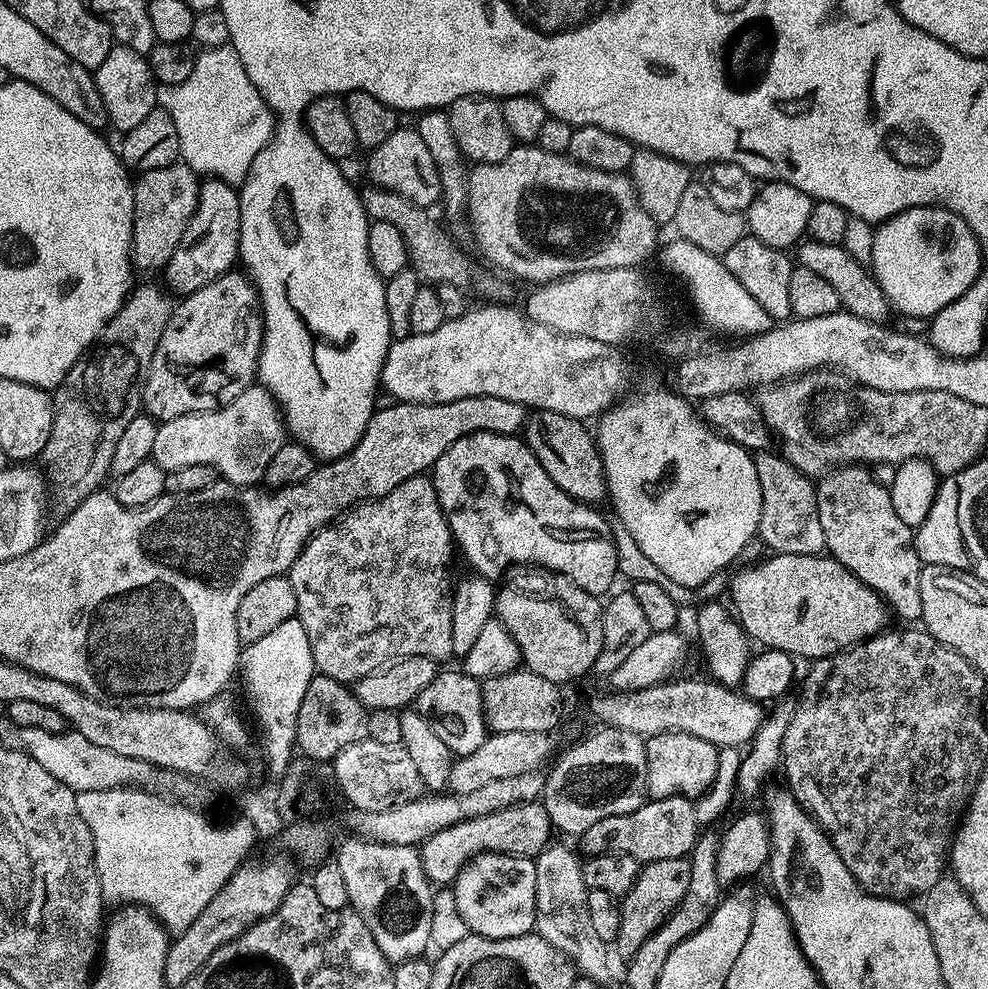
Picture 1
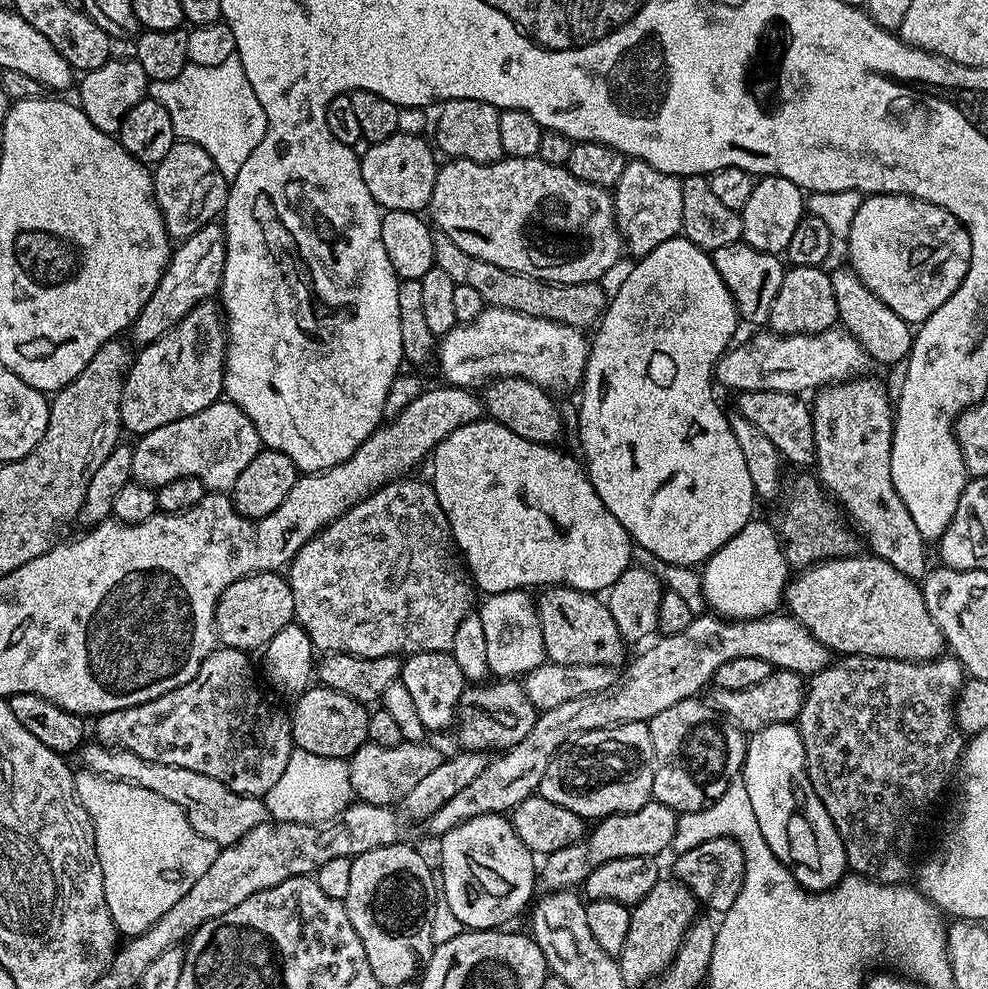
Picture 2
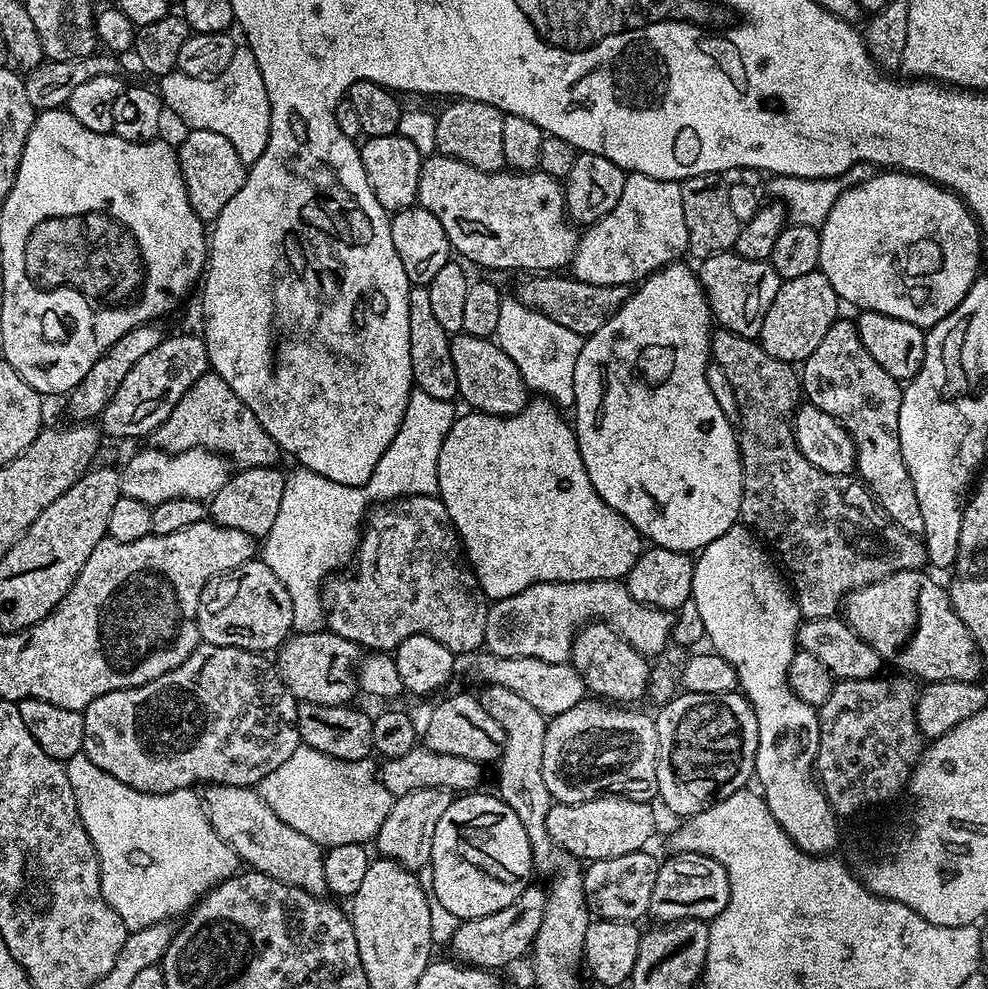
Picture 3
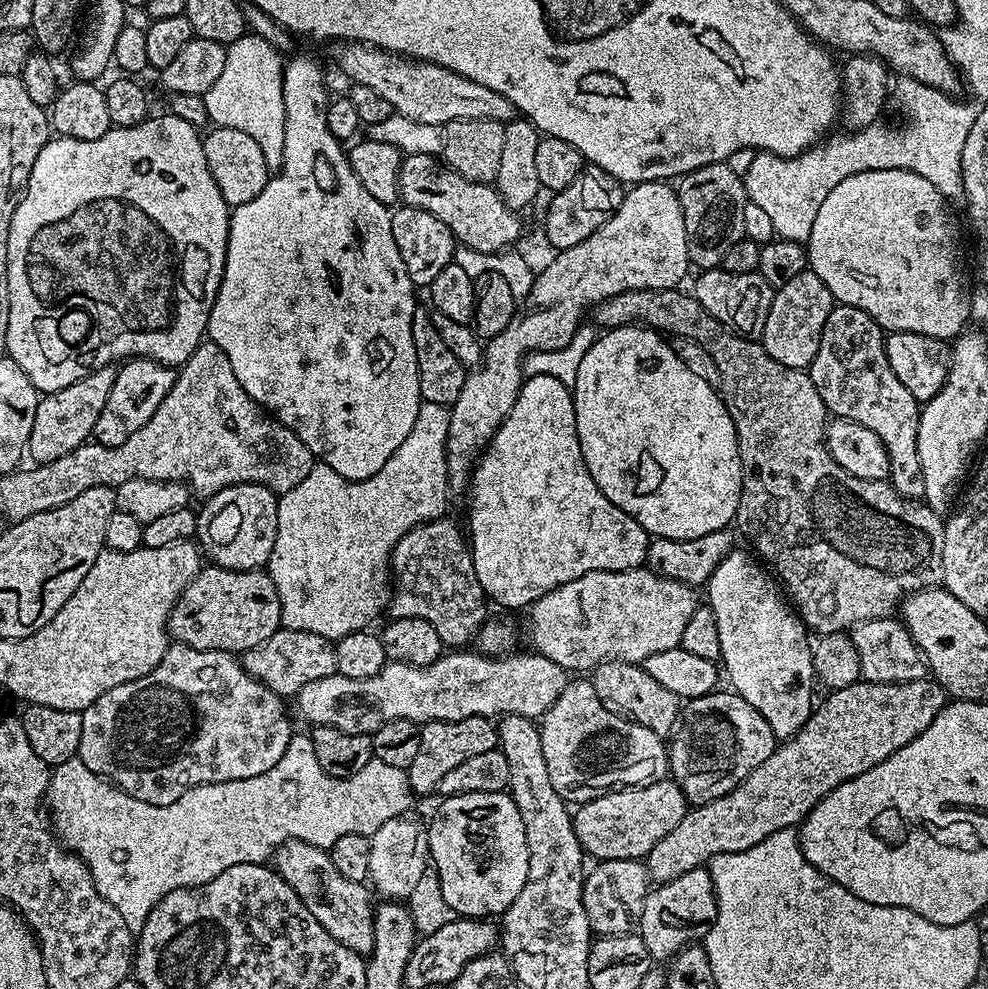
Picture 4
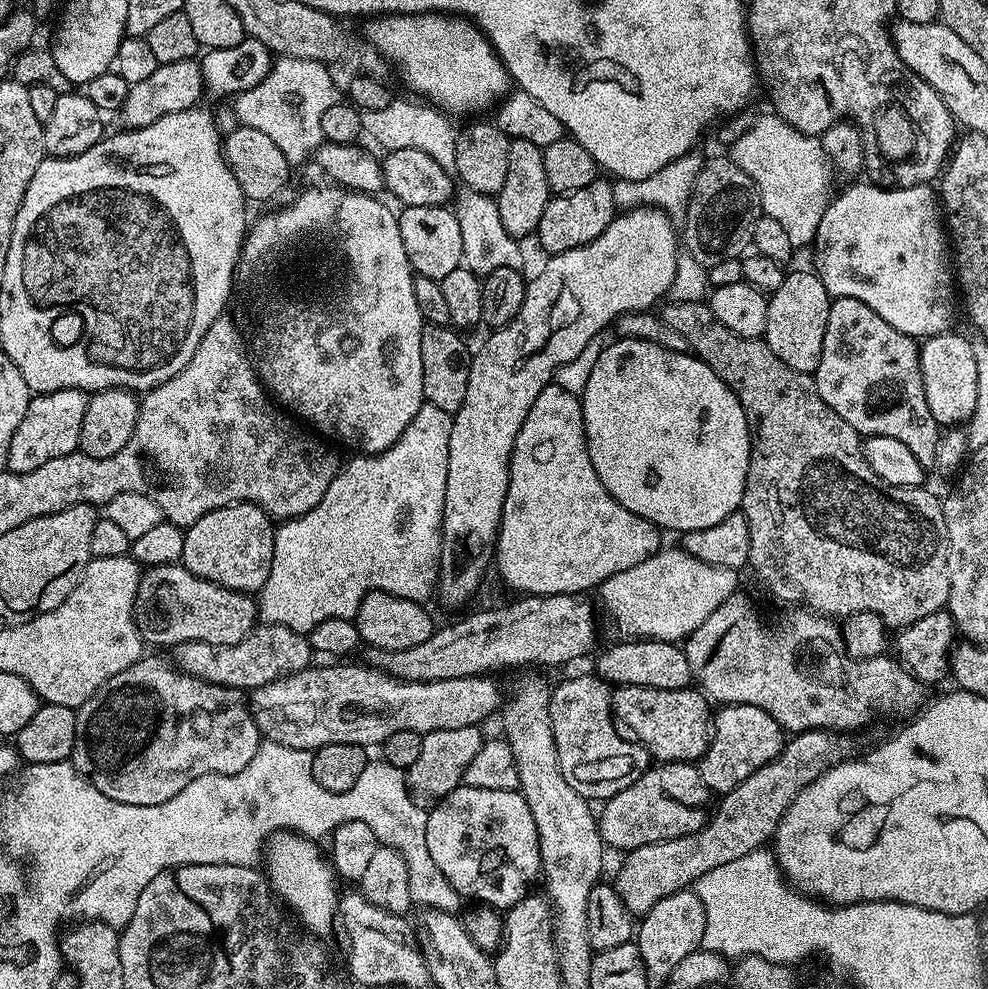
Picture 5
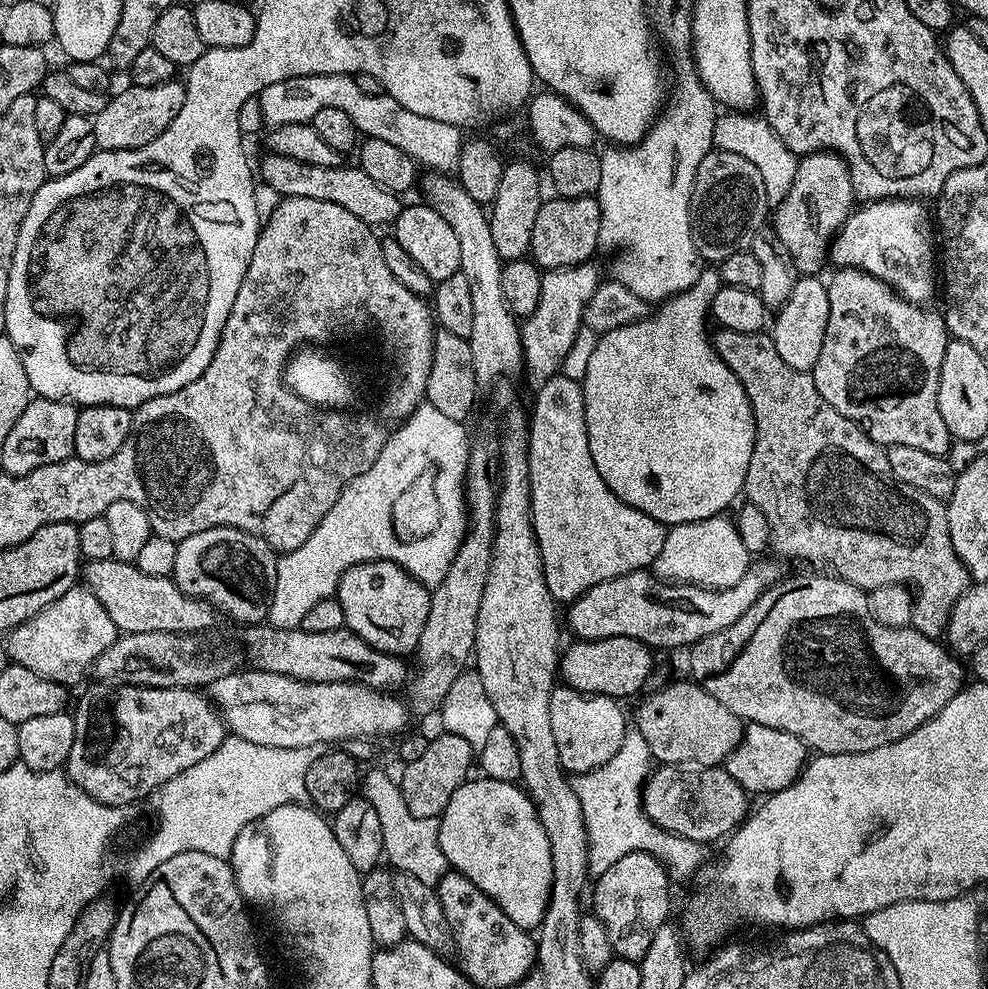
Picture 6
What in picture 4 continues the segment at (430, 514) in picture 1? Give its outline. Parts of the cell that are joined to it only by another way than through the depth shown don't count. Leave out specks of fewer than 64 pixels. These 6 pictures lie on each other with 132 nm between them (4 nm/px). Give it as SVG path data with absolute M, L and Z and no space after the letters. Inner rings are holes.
M448 519L419 524L396 543L390 561L394 587L386 612L394 620L422 618L422 622L430 622L438 630L441 645L456 650L475 641L489 612L484 605L484 588L478 582L478 574L474 574L469 541L461 525L459 528Z

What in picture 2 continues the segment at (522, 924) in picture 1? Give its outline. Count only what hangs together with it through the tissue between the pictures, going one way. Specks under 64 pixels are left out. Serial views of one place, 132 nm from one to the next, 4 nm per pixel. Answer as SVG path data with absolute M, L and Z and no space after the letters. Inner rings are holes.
M482 814L478 818L470 818L466 822L462 822L458 826L454 826L454 830L450 830L444 836L439 837L440 844L440 868L438 864L438 876L442 881L442 899L448 903L450 910L454 910L454 915L458 918L458 922L462 926L500 926L504 920L504 916L516 916L520 912L520 908L524 908L528 904L528 892L536 892L538 888L538 860L522 842L522 838L518 838L518 834L514 830L511 819L504 814Z

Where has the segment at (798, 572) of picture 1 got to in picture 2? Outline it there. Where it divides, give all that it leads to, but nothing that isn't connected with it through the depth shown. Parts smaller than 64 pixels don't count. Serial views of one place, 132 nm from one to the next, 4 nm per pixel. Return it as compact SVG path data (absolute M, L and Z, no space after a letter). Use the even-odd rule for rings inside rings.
M857 554L855 556L841 556L838 560L825 560L818 564L813 564L810 568L805 568L799 573L800 576L791 581L786 589L786 608L787 611L798 622L802 622L802 626L806 626L806 630L810 630L810 634L814 634L814 638L818 638L833 653L843 654L844 656L881 656L882 658L894 658L895 660L934 660L937 659L945 651L944 636L938 630L938 626L934 622L934 618L930 618L930 610L924 601L923 587L917 581L912 580L906 574L902 574L902 570L896 570L894 566L890 566L890 562L886 562L882 558L871 554Z

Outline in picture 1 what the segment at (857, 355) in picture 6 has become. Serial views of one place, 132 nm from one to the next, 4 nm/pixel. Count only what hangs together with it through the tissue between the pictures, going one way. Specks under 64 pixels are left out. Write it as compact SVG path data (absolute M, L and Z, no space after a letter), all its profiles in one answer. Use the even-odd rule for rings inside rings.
M864 466L833 468L816 484L818 522L822 522L824 547L866 586L883 596L885 604L904 622L916 622L922 614L920 556L916 553L914 530L898 518L891 491L871 476Z

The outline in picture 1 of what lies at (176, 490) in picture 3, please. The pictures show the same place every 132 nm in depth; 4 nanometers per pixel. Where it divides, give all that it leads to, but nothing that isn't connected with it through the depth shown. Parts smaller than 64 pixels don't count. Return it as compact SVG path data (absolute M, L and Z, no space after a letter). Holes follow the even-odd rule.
M253 386L247 388L238 398L234 398L232 404L226 404L223 408L216 408L212 412L195 412L194 414L186 414L179 416L173 420L165 420L160 424L157 437L154 438L154 450L152 451L152 461L158 466L162 466L164 471L169 473L178 470L182 466L210 466L217 472L227 483L238 484L241 486L256 486L263 481L266 466L270 466L270 458L274 458L274 454L278 454L278 450L286 443L286 429L284 427L284 418L280 407L276 405L276 399L269 394L266 389Z

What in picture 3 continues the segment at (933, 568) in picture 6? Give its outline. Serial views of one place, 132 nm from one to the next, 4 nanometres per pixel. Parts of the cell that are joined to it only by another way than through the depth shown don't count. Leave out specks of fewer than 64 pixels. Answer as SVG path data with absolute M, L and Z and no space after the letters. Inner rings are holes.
M532 274L524 278L524 281L517 286L516 292L514 292L515 299L521 300L526 306L530 306L542 314L546 314L546 318L558 322L558 326L566 326L566 330L574 330L574 334L585 338L602 330L602 326L606 326L606 322L610 322L610 318L614 318L614 314L626 303L629 295L630 288L627 284L591 284L577 280L568 274ZM723 330L713 331L710 356L718 366L722 366L722 370L726 370L726 378L730 378L730 386L734 389L734 398L738 398L738 439L740 461L744 467L740 520L757 537L763 540L764 536L763 543L778 560L780 555L779 563L790 581L804 620L836 616L850 593L857 592L862 586L870 586L895 572L914 572L925 567L928 555L923 539L911 536L902 530L902 526L895 524L859 479L851 475L826 474L826 470L818 470L818 466L806 462L798 450L792 417L802 400L802 380L793 365L766 354L764 347L756 340L747 340Z

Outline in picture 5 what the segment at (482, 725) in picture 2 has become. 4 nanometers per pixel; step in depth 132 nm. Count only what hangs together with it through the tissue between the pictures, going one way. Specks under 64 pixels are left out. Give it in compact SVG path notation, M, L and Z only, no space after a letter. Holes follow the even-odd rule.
M458 726L458 730L434 730L422 735L422 750L418 753L418 758L414 766L406 770L406 779L408 781L408 793L412 795L412 800L419 808L427 809L429 806L435 806L444 800L455 788L464 784L464 775L466 766L470 766L470 761L474 759L474 754L484 745L486 739L485 733L480 733L481 729L477 726Z

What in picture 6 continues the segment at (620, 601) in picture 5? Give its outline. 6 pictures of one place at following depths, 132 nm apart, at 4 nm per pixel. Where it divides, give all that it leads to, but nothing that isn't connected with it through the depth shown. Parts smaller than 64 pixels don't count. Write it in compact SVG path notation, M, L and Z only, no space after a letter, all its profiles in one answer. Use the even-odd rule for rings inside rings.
M731 515L711 516L698 522L673 524L668 528L662 551L652 563L651 571L665 582L697 584L703 588L729 588L746 574L753 553L746 550Z

